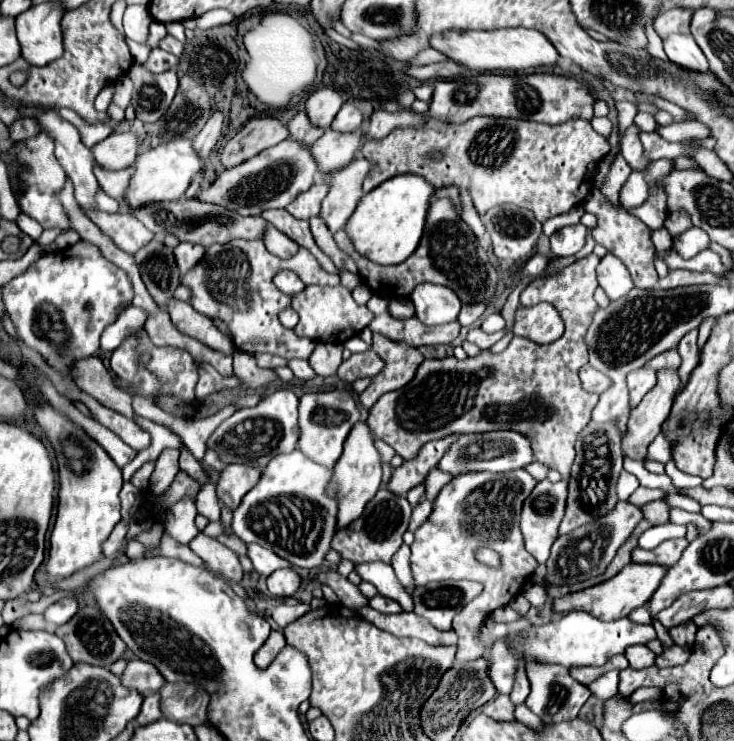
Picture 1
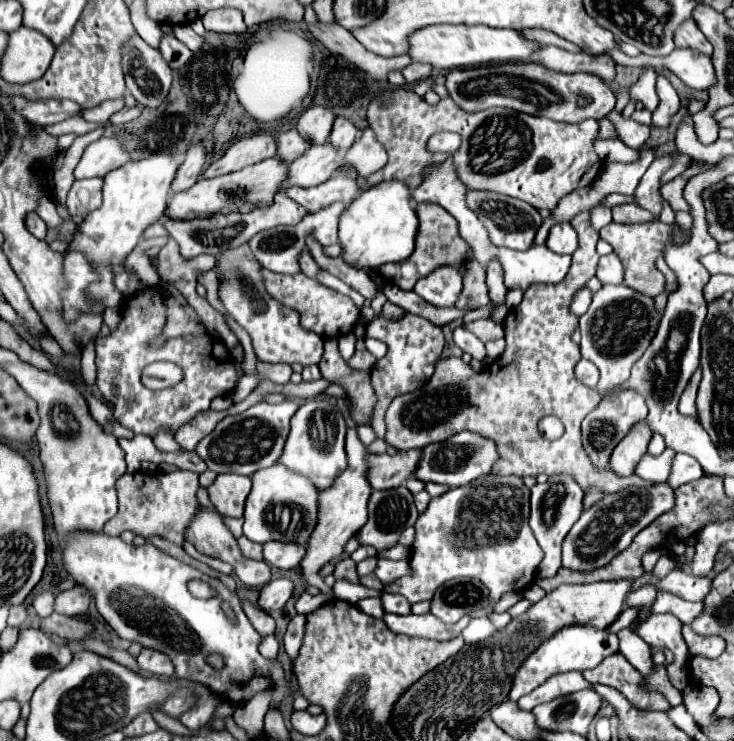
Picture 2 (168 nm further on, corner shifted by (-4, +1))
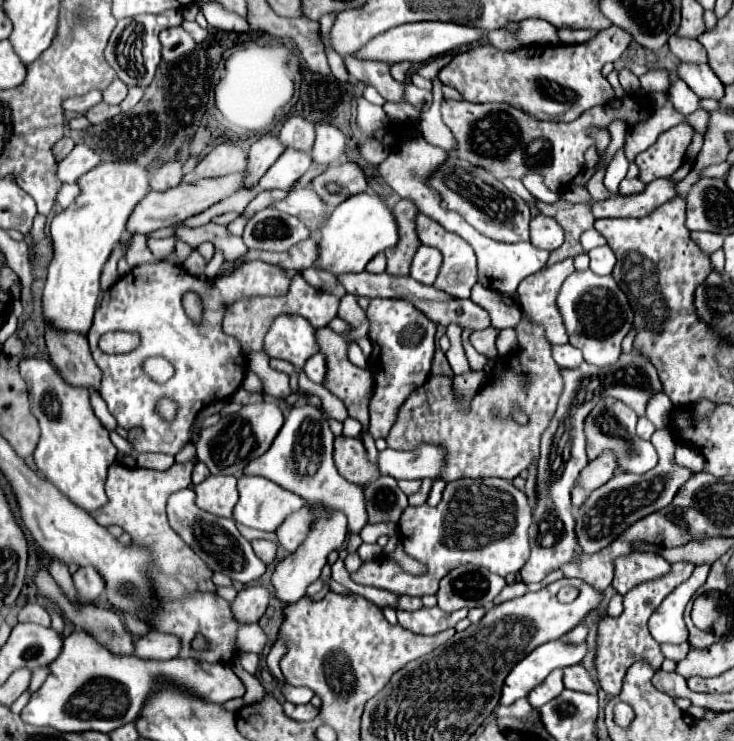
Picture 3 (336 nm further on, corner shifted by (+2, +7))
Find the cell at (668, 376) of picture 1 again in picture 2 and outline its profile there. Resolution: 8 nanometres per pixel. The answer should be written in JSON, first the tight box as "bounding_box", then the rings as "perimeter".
{"bounding_box":[608,421,652,477],"perimeter":[[[644,421],[638,423],[636,427],[632,427],[632,431],[614,447],[614,451],[610,455],[608,469],[612,473],[616,473],[618,477],[632,475],[638,461],[642,459],[642,455],[648,449],[650,435],[652,435],[652,431]]]}

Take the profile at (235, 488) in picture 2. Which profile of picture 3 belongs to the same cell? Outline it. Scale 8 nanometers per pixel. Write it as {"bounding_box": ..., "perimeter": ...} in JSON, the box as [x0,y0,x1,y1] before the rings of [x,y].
{"bounding_box":[194,475,238,517],"perimeter":[[[210,475],[194,487],[196,505],[218,517],[232,517],[232,509],[238,501],[236,479],[228,475]]]}

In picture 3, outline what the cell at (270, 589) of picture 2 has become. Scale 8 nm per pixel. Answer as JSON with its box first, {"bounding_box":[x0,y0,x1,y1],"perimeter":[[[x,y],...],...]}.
{"bounding_box":[232,585,272,623],"perimeter":[[[262,585],[246,587],[238,591],[232,603],[234,615],[240,619],[240,623],[256,623],[266,613],[270,599],[272,599],[272,593],[266,587]]]}

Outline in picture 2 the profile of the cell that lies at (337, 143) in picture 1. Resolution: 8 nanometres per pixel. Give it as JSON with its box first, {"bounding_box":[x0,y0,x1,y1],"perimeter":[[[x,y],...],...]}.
{"bounding_box":[284,145,338,189],"perimeter":[[[312,145],[300,159],[288,163],[290,177],[284,179],[284,189],[288,187],[314,187],[324,183],[334,175],[338,151],[332,145]]]}

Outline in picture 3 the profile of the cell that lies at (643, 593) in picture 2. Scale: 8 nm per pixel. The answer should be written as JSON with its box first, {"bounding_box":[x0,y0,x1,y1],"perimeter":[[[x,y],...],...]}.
{"bounding_box":[596,561,694,695],"perimeter":[[[678,561],[672,565],[672,571],[658,579],[658,581],[650,581],[650,583],[642,583],[638,587],[634,587],[632,591],[628,591],[624,595],[624,611],[620,617],[602,617],[600,627],[598,627],[598,651],[596,651],[596,667],[598,667],[598,683],[602,685],[602,689],[610,695],[618,695],[622,689],[622,679],[626,675],[626,669],[644,659],[648,663],[652,663],[654,669],[660,669],[664,655],[660,653],[660,645],[654,641],[654,637],[650,637],[648,631],[648,619],[654,613],[654,609],[662,603],[662,599],[676,589],[676,585],[680,585],[682,581],[686,581],[692,571],[694,571],[694,563],[688,561]]]}

